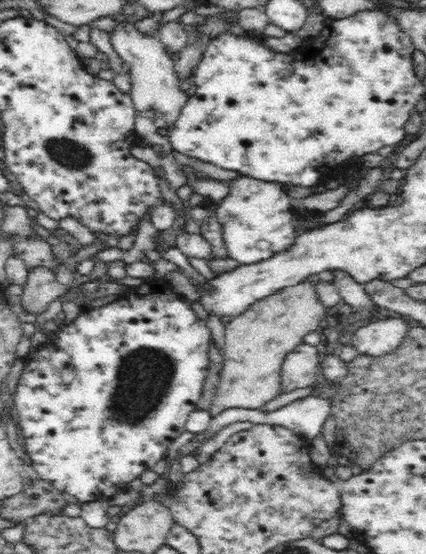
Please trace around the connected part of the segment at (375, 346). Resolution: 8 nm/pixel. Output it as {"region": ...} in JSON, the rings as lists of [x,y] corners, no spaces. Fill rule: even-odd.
{"region":[[[386,319],[360,327],[353,332],[350,346],[358,355],[380,358],[394,352],[405,339],[407,323],[402,319]]]}

